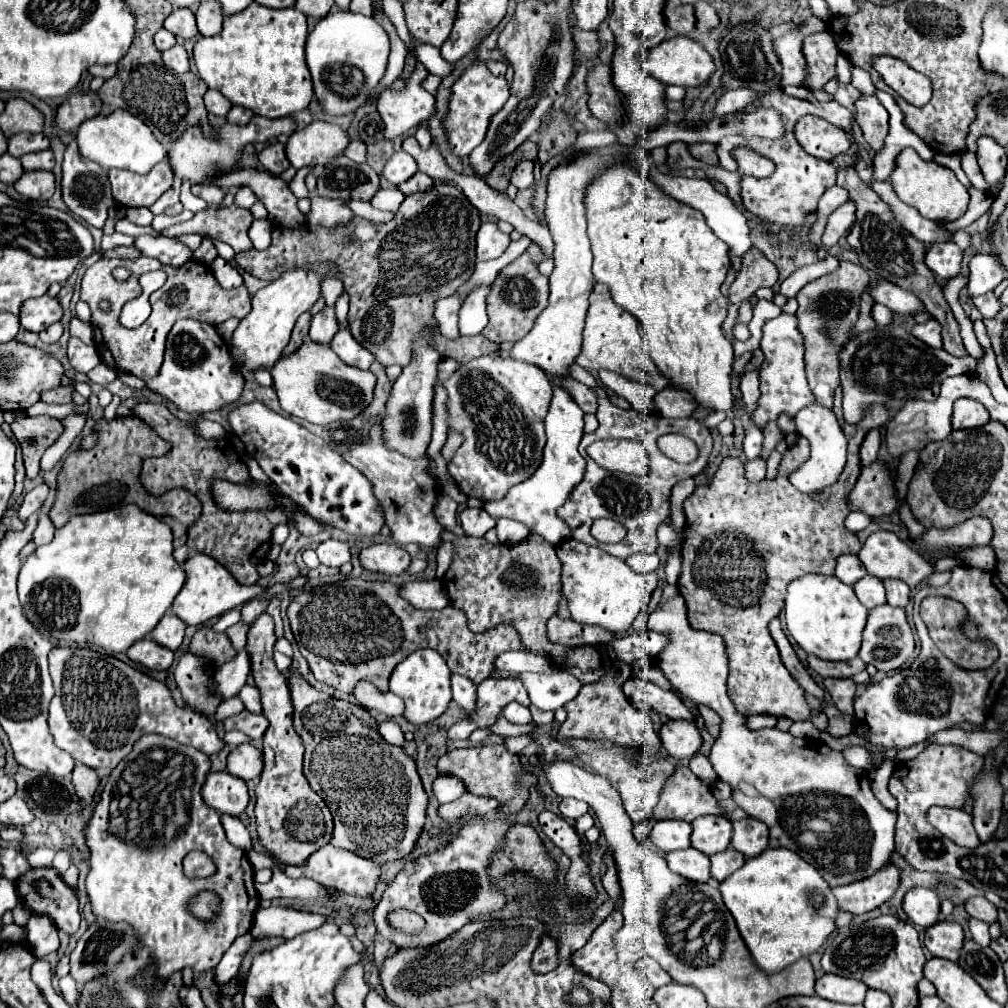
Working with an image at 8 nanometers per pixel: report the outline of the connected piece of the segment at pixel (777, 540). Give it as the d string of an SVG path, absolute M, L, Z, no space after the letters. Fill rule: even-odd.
M883 404L871 406L867 412L867 418L859 422L859 426L851 426L843 422L843 432L849 440L847 450L847 462L839 476L839 480L831 486L827 486L823 492L815 494L803 494L789 482L789 474L803 466L803 462L809 458L809 444L805 438L799 438L799 442L783 454L779 476L775 480L763 480L759 486L747 482L743 478L743 464L737 458L725 458L721 468L717 470L715 478L707 486L695 488L695 494L691 494L685 500L685 526L683 526L683 544L681 544L681 576L677 580L677 588L687 604L687 620L689 626L695 630L707 630L721 634L727 648L727 660L729 660L729 678L727 678L727 690L729 698L733 700L735 708L745 714L771 714L771 716L785 716L795 720L807 720L811 716L811 710L805 702L803 688L793 680L785 664L781 662L779 650L767 630L767 624L771 618L779 616L779 612L785 606L785 594L787 586L805 576L805 574L833 574L835 572L835 560L841 554L857 554L861 548L861 542L855 534L851 534L843 520L849 514L847 510L847 494L853 490L857 476L861 472L861 458L859 448L865 440L865 434L871 428L881 428L889 420L889 412Z

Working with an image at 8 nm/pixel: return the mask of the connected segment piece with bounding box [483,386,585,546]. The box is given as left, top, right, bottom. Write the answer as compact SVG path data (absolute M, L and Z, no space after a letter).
M553 386L553 400L549 414L545 418L545 430L547 430L547 444L543 452L543 462L535 470L535 474L525 482L513 486L503 500L485 502L483 508L493 518L503 516L525 524L531 534L537 534L557 546L565 538L571 538L571 530L565 524L565 520L557 516L557 508L561 508L567 502L569 494L583 480L585 474L585 458L577 450L583 438L583 410L575 406L573 398L561 386Z

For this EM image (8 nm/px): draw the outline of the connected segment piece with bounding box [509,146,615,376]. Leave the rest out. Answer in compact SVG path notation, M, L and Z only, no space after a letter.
M613 146L597 148L595 154L587 152L583 158L579 158L577 168L571 168L573 164L555 168L549 174L547 184L547 210L545 218L555 242L555 270L549 278L551 296L549 306L539 314L531 334L521 338L513 344L509 358L531 362L535 366L541 366L549 376L567 376L569 366L575 362L575 358L581 352L583 344L583 322L585 312L589 308L589 294L593 292L595 278L591 274L591 248L587 238L587 220L583 210L583 186L587 186L587 178L599 170L599 162L607 158L615 150Z

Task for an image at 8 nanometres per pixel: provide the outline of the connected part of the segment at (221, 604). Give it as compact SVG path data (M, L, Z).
M193 554L187 562L185 562L185 572L187 572L187 584L183 586L183 590L177 594L175 602L173 602L173 612L191 626L199 626L205 624L211 618L217 618L221 614L225 614L227 610L241 606L245 602L249 602L251 598L255 598L261 588L255 586L243 586L239 584L225 566L221 566L215 558L207 556L207 554Z

